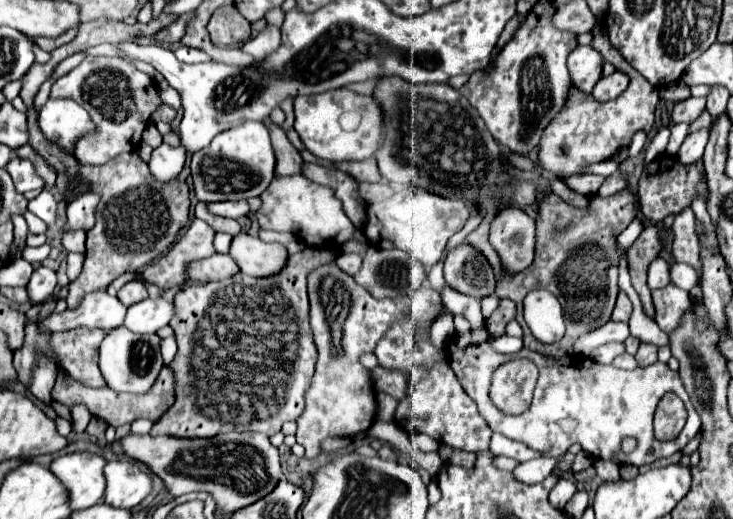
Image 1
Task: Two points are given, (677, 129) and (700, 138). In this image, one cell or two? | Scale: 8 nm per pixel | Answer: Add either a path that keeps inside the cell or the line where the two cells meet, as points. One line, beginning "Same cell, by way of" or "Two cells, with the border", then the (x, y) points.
Two cells, with the border (675, 157), (678, 153), (678, 150), (680, 149), (680, 146), (684, 143), (684, 140), (687, 138), (687, 135), (689, 133)

